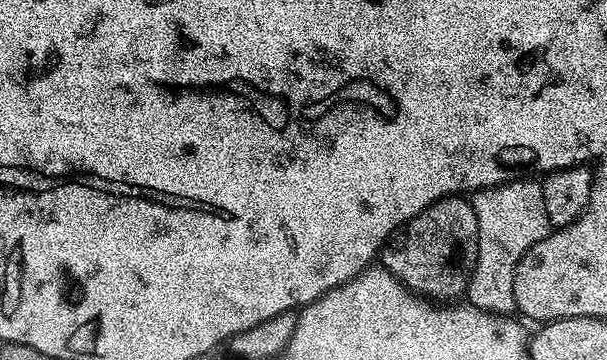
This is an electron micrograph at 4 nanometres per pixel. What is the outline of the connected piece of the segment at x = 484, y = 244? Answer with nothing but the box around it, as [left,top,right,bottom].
[469,180,552,315]

